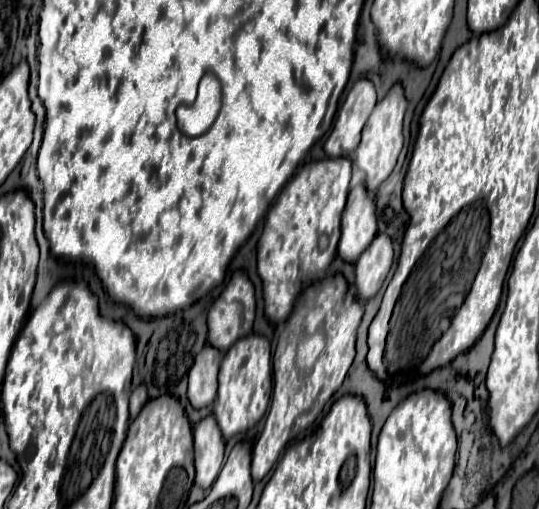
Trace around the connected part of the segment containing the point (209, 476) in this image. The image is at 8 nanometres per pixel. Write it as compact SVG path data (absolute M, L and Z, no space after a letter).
M212 416L194 424L196 484L210 490L224 466L224 438Z

